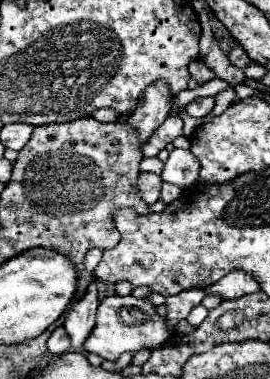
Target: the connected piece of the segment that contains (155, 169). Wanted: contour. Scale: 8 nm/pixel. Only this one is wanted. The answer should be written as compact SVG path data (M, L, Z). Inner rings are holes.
M143 158L139 164L141 172L153 172L153 174L161 174L163 170L163 162L159 158Z

